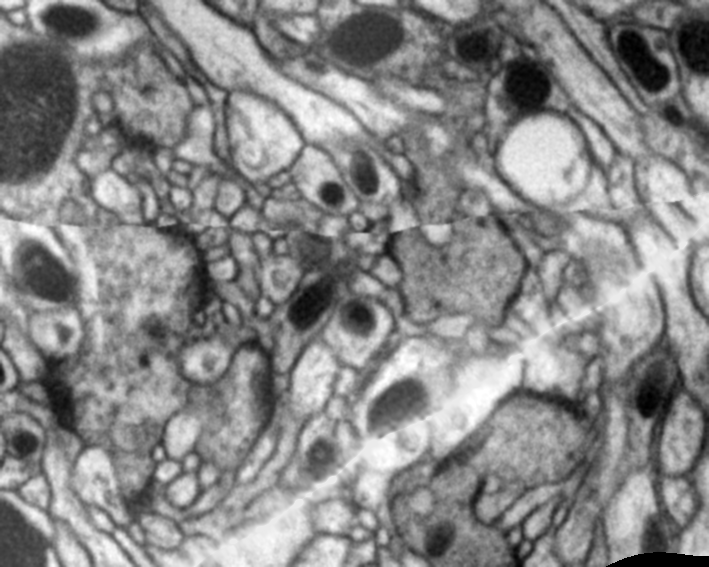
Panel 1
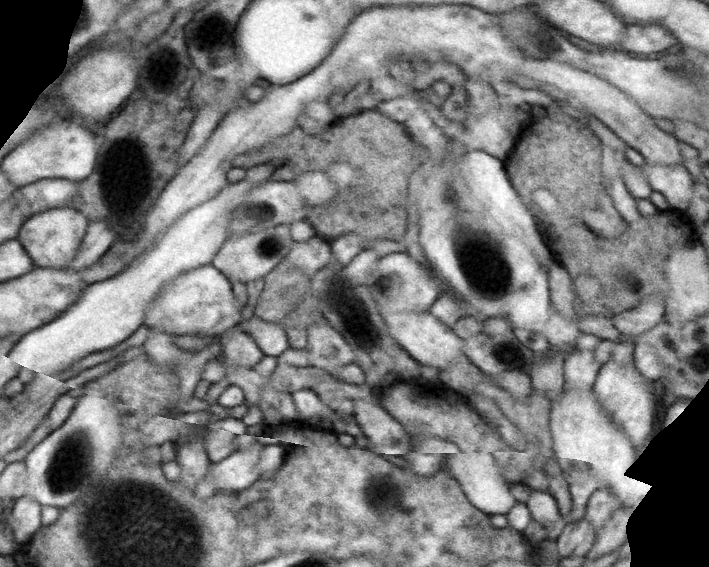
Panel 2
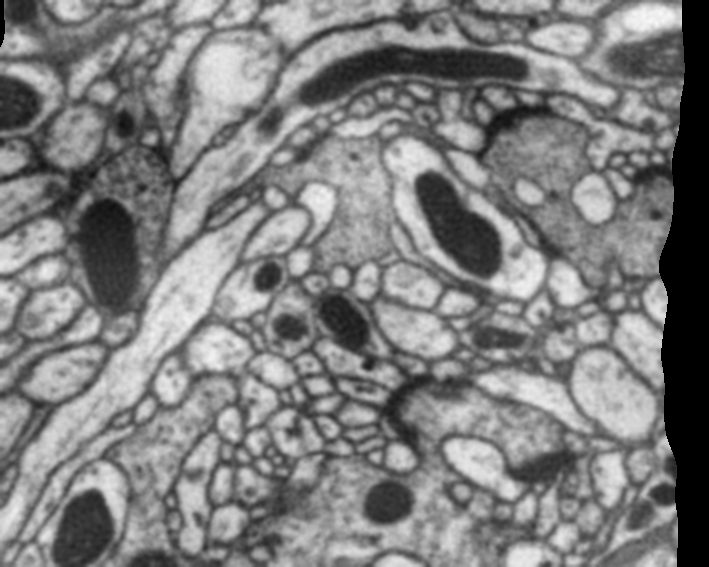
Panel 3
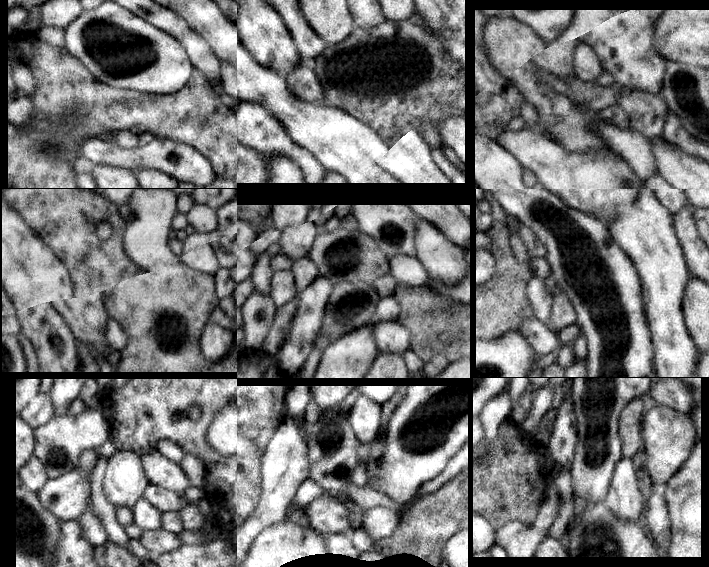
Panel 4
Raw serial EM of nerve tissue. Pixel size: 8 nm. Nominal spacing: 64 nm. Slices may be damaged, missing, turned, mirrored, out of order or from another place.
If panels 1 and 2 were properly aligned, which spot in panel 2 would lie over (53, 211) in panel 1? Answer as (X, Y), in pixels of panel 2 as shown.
(246, 530)

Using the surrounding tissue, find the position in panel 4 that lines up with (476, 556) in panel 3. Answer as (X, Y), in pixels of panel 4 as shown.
(130, 426)

